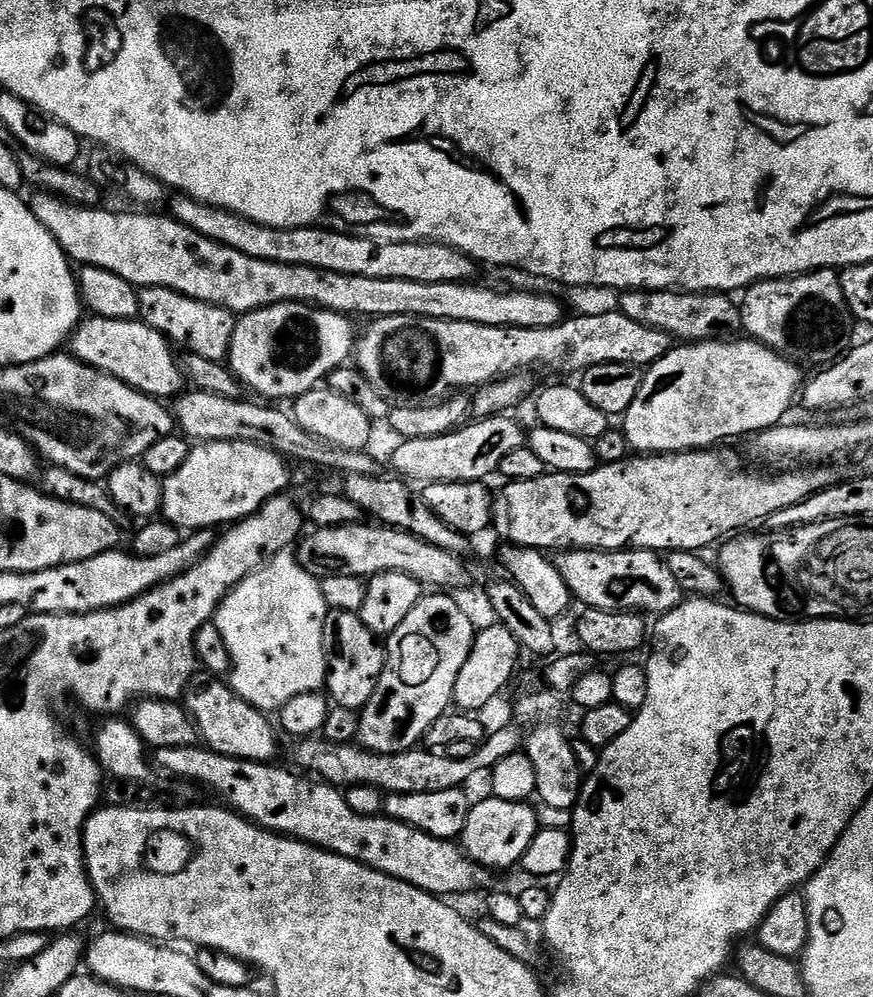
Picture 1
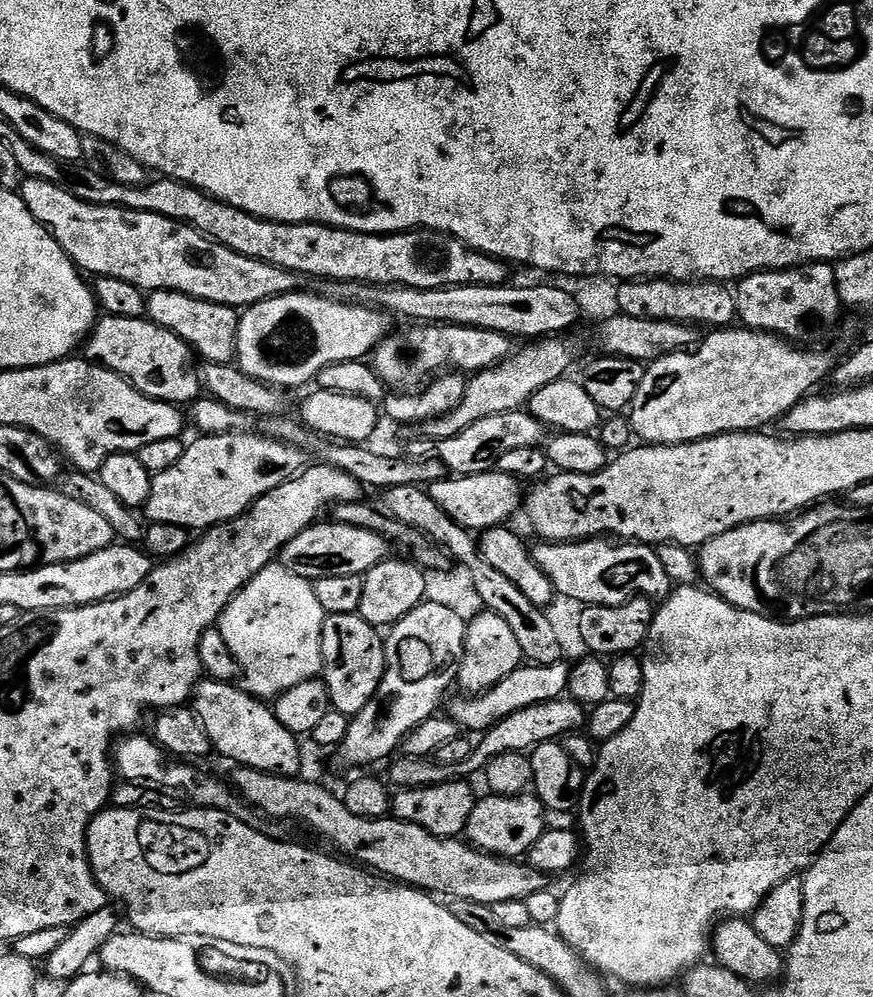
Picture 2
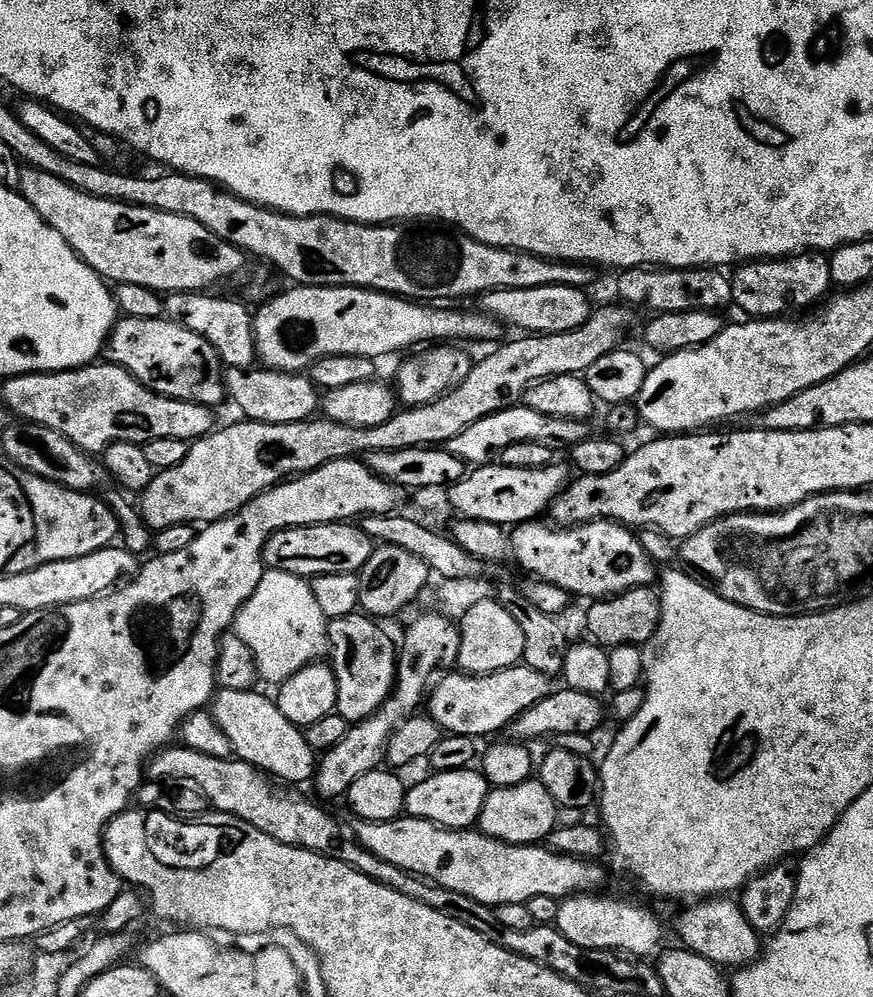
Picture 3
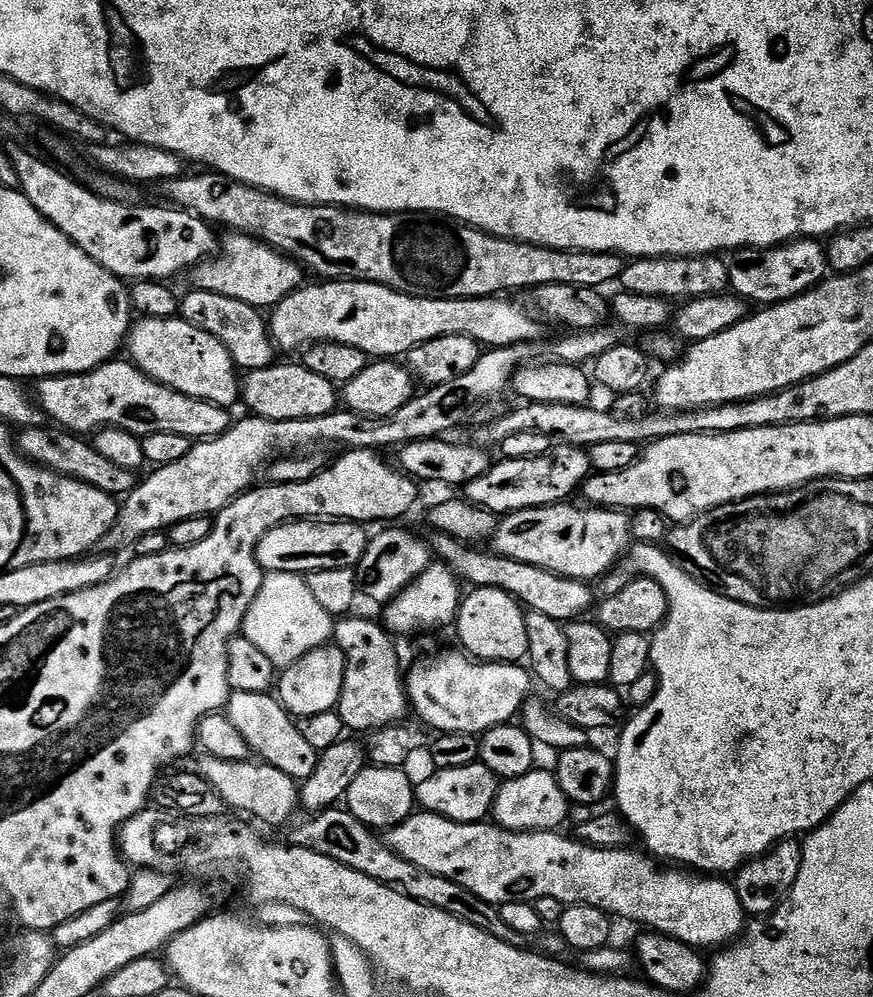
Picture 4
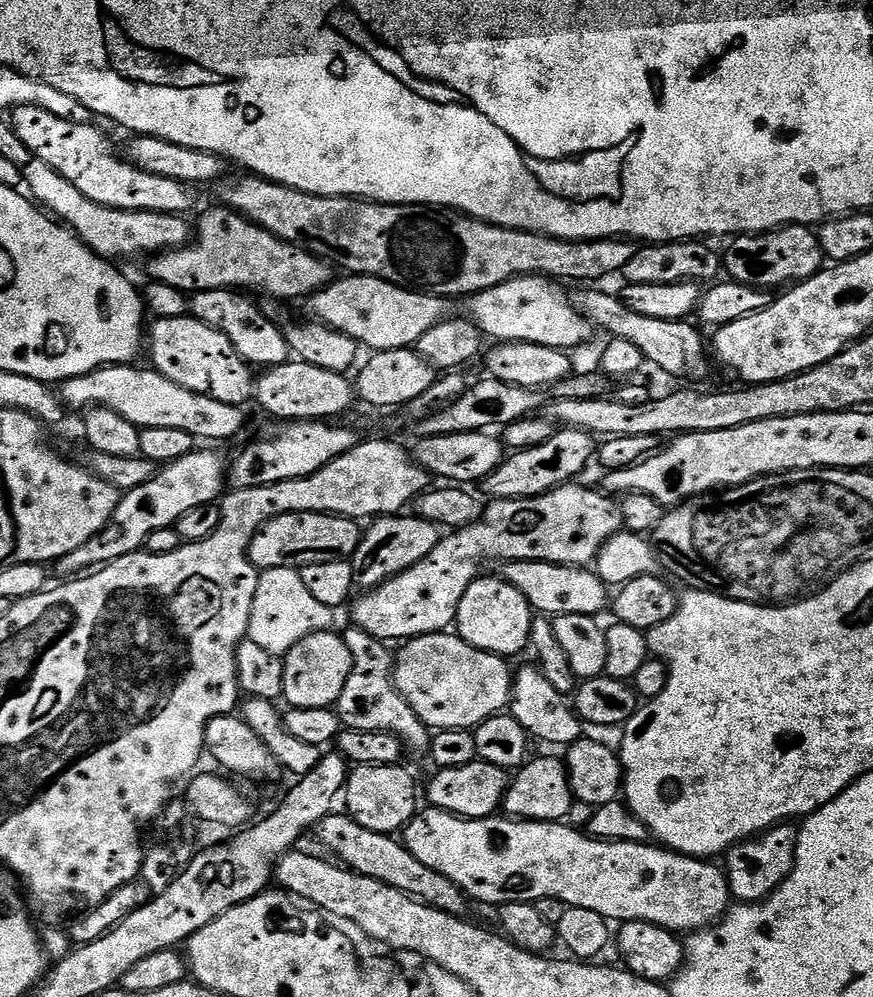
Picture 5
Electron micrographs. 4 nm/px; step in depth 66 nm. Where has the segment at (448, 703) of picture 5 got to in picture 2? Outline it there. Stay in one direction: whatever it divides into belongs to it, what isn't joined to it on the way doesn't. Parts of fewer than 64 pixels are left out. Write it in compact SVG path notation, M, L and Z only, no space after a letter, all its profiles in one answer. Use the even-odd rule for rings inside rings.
M561 662L558 664L537 664L535 666L521 666L514 670L502 682L498 682L492 689L483 694L464 694L452 704L450 715L455 724L461 729L468 728L475 734L483 733L485 730L498 723L502 718L522 710L526 706L541 704L547 700L559 700L568 690L569 665Z

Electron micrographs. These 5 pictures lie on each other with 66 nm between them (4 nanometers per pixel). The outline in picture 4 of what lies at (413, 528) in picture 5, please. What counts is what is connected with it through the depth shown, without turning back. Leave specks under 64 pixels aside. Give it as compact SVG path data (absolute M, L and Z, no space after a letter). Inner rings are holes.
M388 526L385 532L380 532L369 539L366 546L366 554L362 554L360 563L356 565L356 583L359 591L364 592L379 606L387 606L403 588L410 586L410 582L414 582L419 576L425 572L431 564L434 563L434 553L427 539L423 540L420 536L415 536L412 532L400 528L404 526Z

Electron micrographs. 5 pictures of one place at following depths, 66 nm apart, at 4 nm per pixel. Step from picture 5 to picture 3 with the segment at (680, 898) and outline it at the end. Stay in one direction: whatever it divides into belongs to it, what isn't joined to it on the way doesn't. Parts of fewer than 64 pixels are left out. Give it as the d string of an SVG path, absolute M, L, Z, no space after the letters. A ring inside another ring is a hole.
M404 814L399 820L386 822L370 822L360 820L355 825L356 840L370 850L370 854L378 854L384 862L398 866L415 876L423 876L434 884L441 884L448 890L458 894L466 894L483 904L499 906L502 904L527 904L529 900L545 896L563 901L581 894L596 894L604 884L604 872L596 862L579 860L576 856L566 856L562 852L554 852L551 847L540 844L507 844L484 835L479 830L461 830L459 828L443 828L434 822L419 820ZM704 898L693 904L696 905L686 909L676 920L676 932L680 935L679 943L683 947L725 970L738 970L759 959L762 951L761 933L750 926L735 899Z

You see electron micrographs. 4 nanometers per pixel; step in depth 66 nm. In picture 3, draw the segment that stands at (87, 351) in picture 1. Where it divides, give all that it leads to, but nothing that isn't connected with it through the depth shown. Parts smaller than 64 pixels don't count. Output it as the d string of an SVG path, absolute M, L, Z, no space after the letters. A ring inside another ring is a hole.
M133 316L121 319L108 337L106 356L111 363L126 369L139 384L160 396L185 400L191 404L204 404L213 410L219 409L220 403L225 403L225 367L220 362L220 355L214 350L214 346L210 346L210 342L206 342L206 338L202 338L202 334L194 334L194 330L186 330L186 326L176 324L173 320L147 320Z

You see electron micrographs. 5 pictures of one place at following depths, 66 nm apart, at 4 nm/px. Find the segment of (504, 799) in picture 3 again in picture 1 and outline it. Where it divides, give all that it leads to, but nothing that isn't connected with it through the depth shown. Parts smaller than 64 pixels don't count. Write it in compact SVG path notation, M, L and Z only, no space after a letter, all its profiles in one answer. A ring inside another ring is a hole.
M489 795L488 800L480 800L468 809L466 826L460 831L458 843L464 855L482 868L516 868L526 854L530 842L536 836L536 808L528 802L506 802Z

